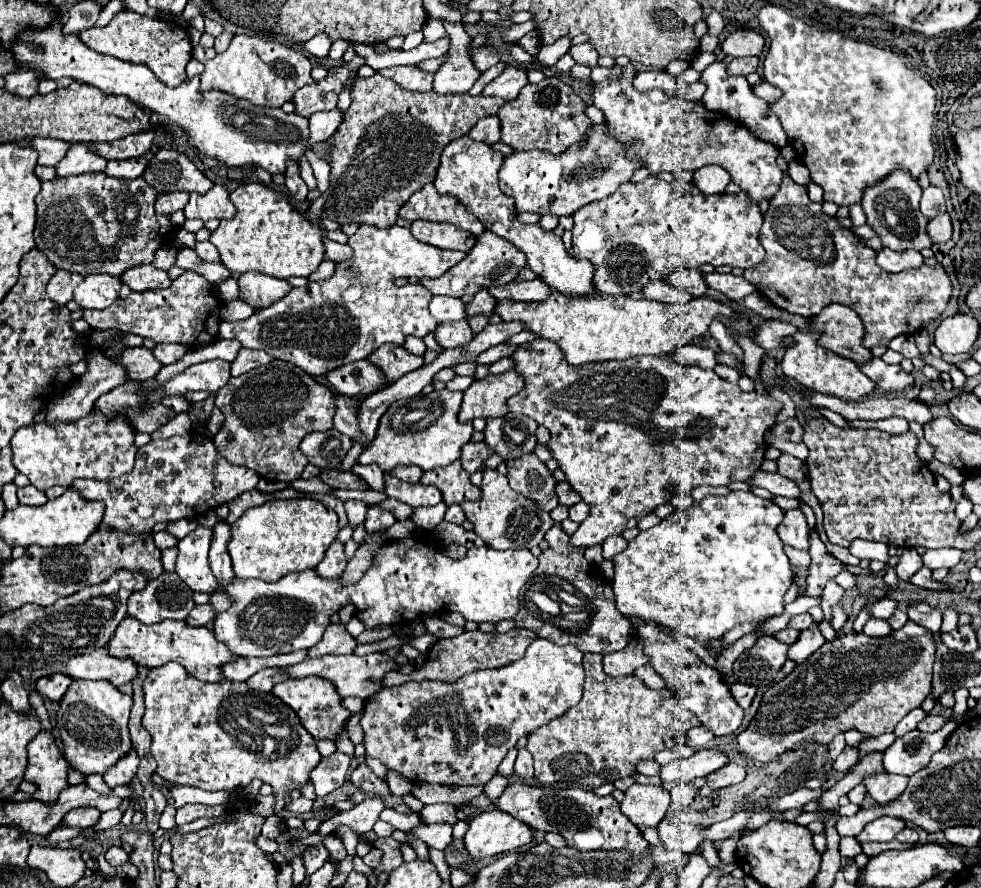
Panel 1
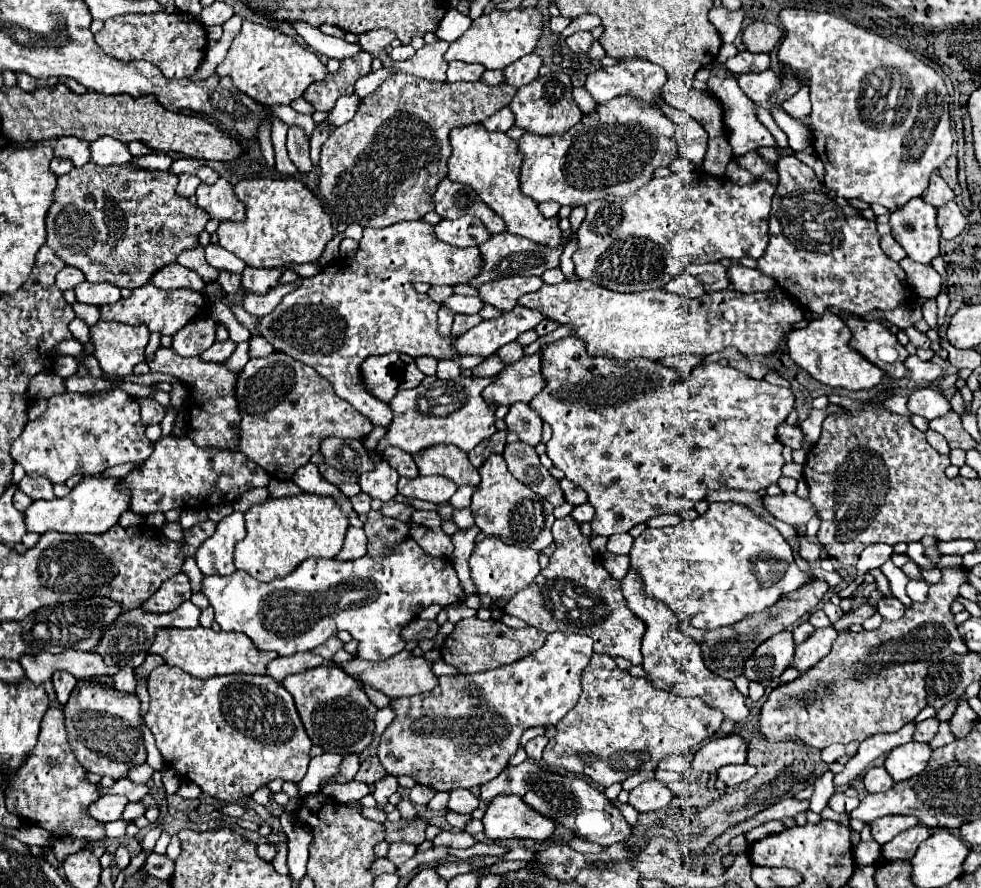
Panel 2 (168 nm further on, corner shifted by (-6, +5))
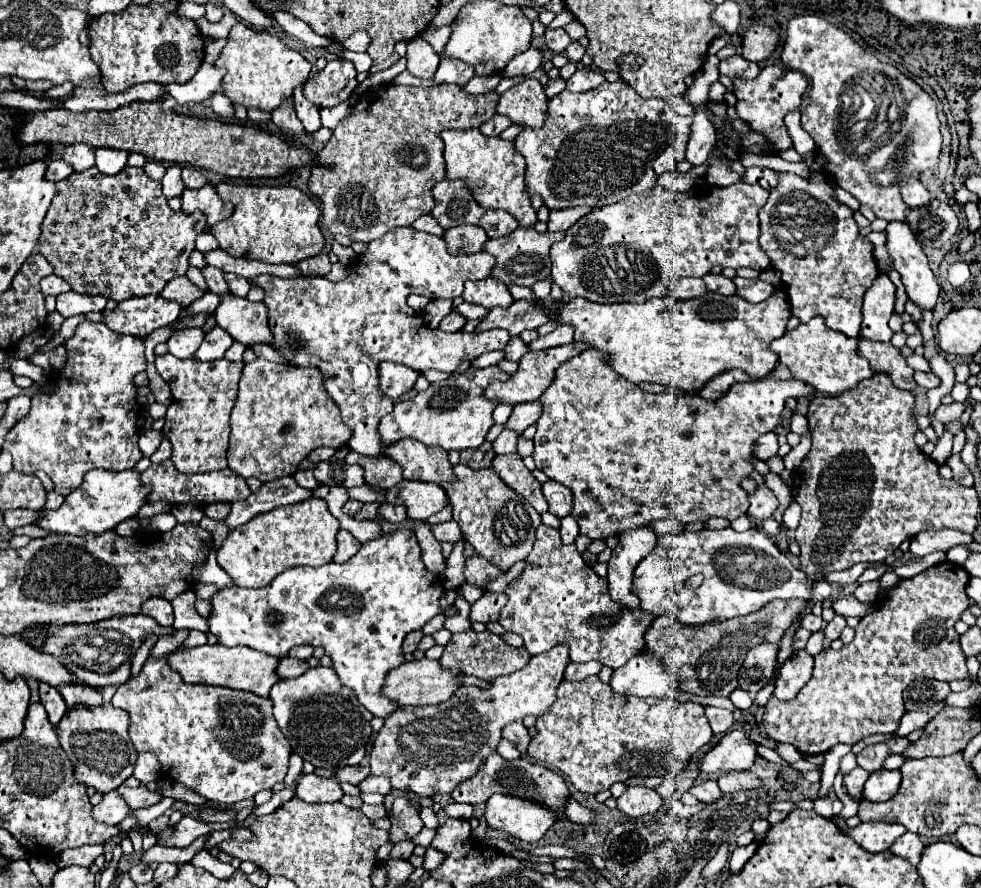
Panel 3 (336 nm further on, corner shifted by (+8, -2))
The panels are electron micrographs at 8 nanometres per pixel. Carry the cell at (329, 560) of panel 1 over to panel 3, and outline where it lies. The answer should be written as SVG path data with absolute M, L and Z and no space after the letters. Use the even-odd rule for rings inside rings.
M339 530L337 542L339 542L339 548L337 548L337 554L335 554L333 562L347 562L361 548L361 542L353 534L349 534L347 530Z

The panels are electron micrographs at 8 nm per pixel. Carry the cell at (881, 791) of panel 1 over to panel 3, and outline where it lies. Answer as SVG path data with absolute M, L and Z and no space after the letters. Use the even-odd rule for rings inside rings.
M855 768L855 770L851 770L849 774L845 774L843 776L843 782L845 782L845 788L847 788L847 792L853 796L853 798L861 798L861 790L863 790L863 784L865 784L865 780L869 778L869 772L867 770L863 770L863 768Z

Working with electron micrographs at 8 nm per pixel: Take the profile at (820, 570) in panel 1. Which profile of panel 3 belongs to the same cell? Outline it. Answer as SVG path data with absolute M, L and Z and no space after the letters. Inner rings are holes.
M773 600L753 614L731 618L729 622L713 622L709 626L681 626L673 614L657 616L645 636L645 650L665 662L667 670L677 678L677 688L697 696L729 696L737 688L737 672L747 652L755 644L779 644L785 630L805 608L807 604L803 600L791 600L789 608L779 608L779 600Z

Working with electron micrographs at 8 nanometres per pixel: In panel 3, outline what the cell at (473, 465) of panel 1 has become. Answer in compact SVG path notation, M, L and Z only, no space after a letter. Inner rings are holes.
M483 442L479 448L473 448L473 450L451 450L449 452L449 462L455 466L455 464L465 464L469 468L489 468L491 466L491 460L493 460L495 452L493 452L493 446L491 442Z

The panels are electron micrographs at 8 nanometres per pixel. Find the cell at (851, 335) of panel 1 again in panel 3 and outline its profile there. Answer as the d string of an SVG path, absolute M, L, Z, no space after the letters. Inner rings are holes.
M859 338L859 354L869 360L873 372L887 374L893 384L901 390L915 390L917 382L913 380L915 370L905 364L905 358L901 356L899 348L895 348L891 342L871 342L865 338Z

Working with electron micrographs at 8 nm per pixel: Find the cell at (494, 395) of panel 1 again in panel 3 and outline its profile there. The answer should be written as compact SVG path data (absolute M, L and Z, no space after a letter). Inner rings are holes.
M571 342L571 344L565 344L565 346L557 346L557 348L529 352L527 356L521 358L519 370L507 382L491 382L489 388L485 390L485 396L491 398L491 400L497 400L497 402L507 402L507 404L521 404L521 402L539 400L539 396L551 386L557 366L561 366L569 358L585 352L587 348L591 348L591 346L589 344L581 344L581 342Z

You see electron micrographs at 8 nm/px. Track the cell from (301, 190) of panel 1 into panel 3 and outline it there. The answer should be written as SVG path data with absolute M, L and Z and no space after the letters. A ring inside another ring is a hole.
M287 98L285 102L281 102L281 106L277 106L277 110L271 112L273 124L277 128L281 128L283 134L299 134L303 130L303 124L295 116L295 108L293 106L295 106L293 98Z

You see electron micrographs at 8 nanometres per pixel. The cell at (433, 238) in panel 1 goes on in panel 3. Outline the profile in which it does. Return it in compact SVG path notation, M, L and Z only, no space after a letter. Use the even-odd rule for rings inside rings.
M463 224L463 226L449 228L443 240L447 242L449 254L477 254L483 252L483 246L489 240L489 236L485 234L485 230L477 226Z

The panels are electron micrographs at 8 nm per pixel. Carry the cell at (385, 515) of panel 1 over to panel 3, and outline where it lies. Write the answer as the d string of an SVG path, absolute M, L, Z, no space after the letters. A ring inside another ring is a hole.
M381 504L379 506L379 516L387 522L393 522L393 524L399 524L407 518L407 512L405 512L405 506L395 506L395 504Z

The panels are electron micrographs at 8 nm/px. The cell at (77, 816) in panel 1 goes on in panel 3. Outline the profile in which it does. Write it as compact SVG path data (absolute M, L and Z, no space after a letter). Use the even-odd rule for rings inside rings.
M107 792L103 794L103 800L93 808L93 818L105 824L119 824L129 812L131 808L119 796L119 792Z

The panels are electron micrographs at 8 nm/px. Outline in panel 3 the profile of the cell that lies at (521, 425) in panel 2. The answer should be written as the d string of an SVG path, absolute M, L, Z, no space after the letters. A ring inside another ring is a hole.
M535 400L535 402L525 402L525 404L517 404L513 408L513 414L511 418L507 420L505 428L513 428L515 432L523 434L523 430L531 424L537 422L537 418L541 416L541 402Z

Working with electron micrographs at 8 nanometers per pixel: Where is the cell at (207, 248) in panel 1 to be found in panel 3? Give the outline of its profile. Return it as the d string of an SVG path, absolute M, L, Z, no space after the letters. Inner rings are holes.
M207 266L201 270L203 276L205 276L205 282L207 282L207 288L209 292L217 294L217 296L225 296L229 294L229 286L225 286L225 278L223 278L223 272L215 266Z

